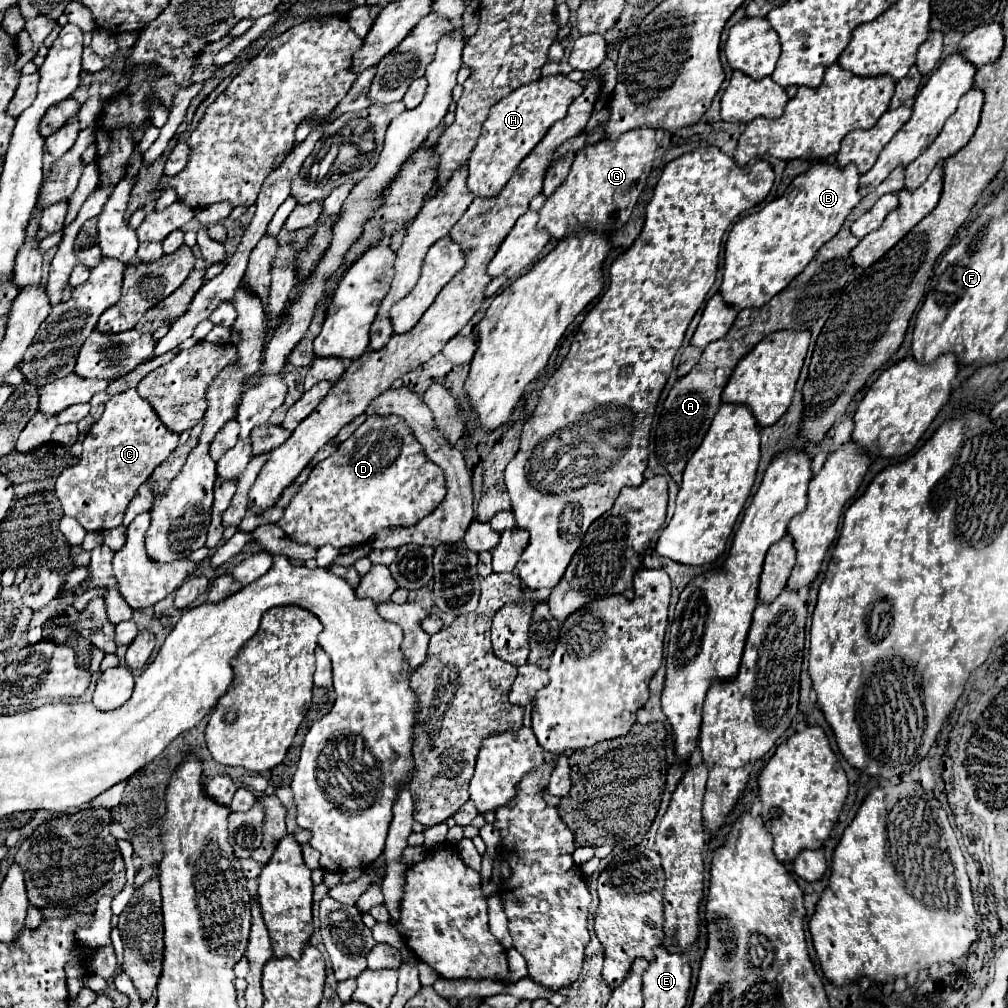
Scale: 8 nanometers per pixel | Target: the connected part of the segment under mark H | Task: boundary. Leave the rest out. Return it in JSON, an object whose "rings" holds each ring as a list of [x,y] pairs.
{"rings":[[[564,74],[544,76],[532,84],[516,88],[508,98],[492,106],[492,114],[484,122],[484,130],[468,160],[468,188],[476,196],[496,196],[510,180],[518,164],[528,152],[544,138],[548,128],[568,114],[568,106],[582,94],[578,82],[568,80]]]}

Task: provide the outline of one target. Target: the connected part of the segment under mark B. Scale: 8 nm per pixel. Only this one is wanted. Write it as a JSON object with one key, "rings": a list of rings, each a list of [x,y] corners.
{"rings":[[[818,162],[808,172],[796,176],[782,196],[768,202],[760,212],[750,214],[740,222],[736,222],[726,240],[724,276],[720,286],[720,294],[726,300],[726,304],[734,306],[736,310],[750,306],[764,306],[774,294],[784,290],[790,284],[790,280],[808,266],[808,262],[818,252],[818,248],[836,236],[844,218],[860,202],[862,196],[858,194],[858,178],[860,172],[852,164],[840,168],[838,164]]]}

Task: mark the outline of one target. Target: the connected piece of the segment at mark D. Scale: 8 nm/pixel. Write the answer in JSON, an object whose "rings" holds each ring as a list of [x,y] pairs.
{"rings":[[[368,416],[332,456],[312,468],[300,492],[284,508],[278,526],[298,544],[354,548],[382,528],[416,524],[444,496],[444,472],[426,458],[412,430],[398,416]]]}

